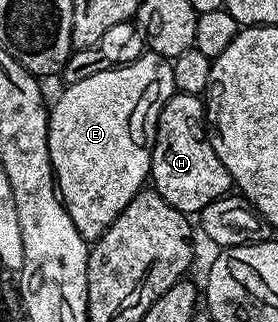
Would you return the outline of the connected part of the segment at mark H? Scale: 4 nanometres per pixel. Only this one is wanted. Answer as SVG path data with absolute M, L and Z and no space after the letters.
M176 92L169 98L169 102L165 102L159 115L155 145L151 151L149 180L154 191L165 198L169 206L184 214L198 214L205 206L209 206L209 202L232 191L233 181L229 170L225 170L221 158L217 158L211 145L205 104L200 97Z

